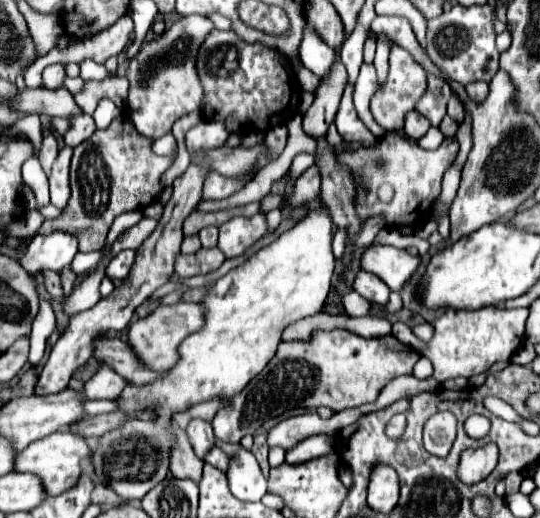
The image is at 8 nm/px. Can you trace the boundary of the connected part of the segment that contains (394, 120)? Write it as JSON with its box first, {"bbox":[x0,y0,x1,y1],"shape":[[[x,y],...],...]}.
{"bbox":[372,45,426,133],"shape":[[[394,45],[390,51],[390,71],[388,71],[388,79],[378,87],[378,91],[372,95],[372,115],[374,119],[388,131],[388,133],[398,133],[402,131],[402,123],[408,111],[412,111],[418,103],[418,99],[424,95],[426,91],[426,75],[424,69],[412,59],[412,55]]]}

